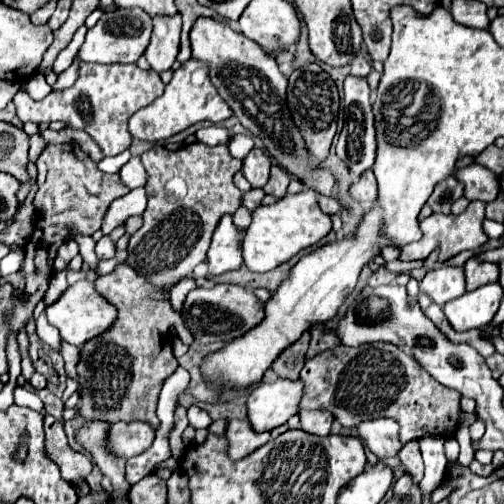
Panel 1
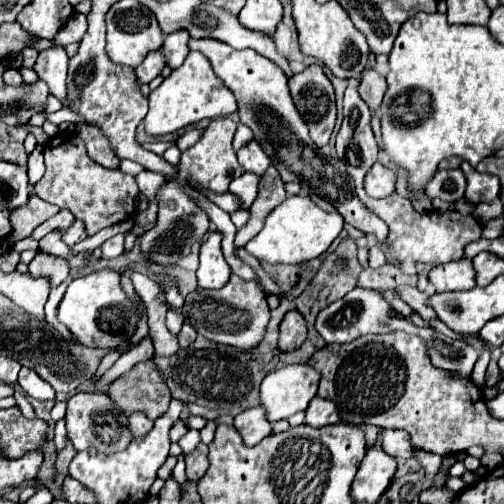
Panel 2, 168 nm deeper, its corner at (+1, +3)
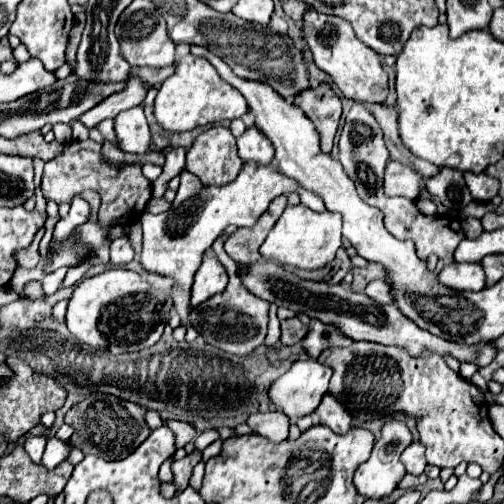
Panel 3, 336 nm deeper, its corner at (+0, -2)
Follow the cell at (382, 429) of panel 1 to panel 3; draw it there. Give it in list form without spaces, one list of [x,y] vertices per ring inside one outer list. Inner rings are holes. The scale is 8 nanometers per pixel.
[[[414,442],[410,444],[404,454],[402,454],[402,462],[408,470],[408,474],[414,474],[414,476],[420,476],[426,468],[426,458],[424,458],[424,446],[420,442]]]

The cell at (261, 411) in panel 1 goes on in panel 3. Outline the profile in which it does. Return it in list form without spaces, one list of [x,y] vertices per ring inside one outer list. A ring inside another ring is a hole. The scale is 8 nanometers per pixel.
[[[298,360],[270,388],[270,400],[290,420],[312,414],[328,392],[332,368],[318,360]]]

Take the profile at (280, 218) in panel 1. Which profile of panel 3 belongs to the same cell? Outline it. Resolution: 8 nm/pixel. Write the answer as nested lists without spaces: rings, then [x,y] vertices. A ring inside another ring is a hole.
[[[304,204],[288,206],[284,210],[284,214],[280,216],[280,220],[270,230],[264,244],[260,246],[260,254],[278,264],[296,266],[302,270],[322,268],[334,260],[336,250],[342,246],[340,230],[342,230],[342,216],[338,216],[334,212],[328,212],[328,210],[314,212],[314,210],[306,208]]]

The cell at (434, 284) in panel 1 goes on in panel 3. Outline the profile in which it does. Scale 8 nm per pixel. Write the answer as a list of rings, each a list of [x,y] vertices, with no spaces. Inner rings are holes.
[[[448,264],[440,274],[438,280],[454,290],[482,290],[486,286],[484,282],[484,270],[480,264]]]

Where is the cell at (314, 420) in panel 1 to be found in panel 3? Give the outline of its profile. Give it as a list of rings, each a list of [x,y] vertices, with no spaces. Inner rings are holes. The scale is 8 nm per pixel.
[[[326,394],[322,398],[322,402],[320,402],[316,412],[320,416],[320,424],[328,426],[336,434],[346,434],[350,430],[350,426],[352,426],[350,412],[332,394]]]

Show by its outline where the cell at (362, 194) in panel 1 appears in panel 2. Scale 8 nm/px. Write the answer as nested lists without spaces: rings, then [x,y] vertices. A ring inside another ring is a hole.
[[[375,163],[365,177],[365,191],[371,197],[387,197],[395,191],[395,173],[385,169],[381,163]]]

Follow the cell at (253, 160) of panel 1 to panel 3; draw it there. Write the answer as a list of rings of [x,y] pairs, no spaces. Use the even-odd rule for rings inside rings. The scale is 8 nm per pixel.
[[[246,128],[246,132],[242,136],[236,138],[238,140],[238,156],[248,162],[254,160],[258,164],[270,164],[274,158],[274,146],[272,142],[256,128]]]

